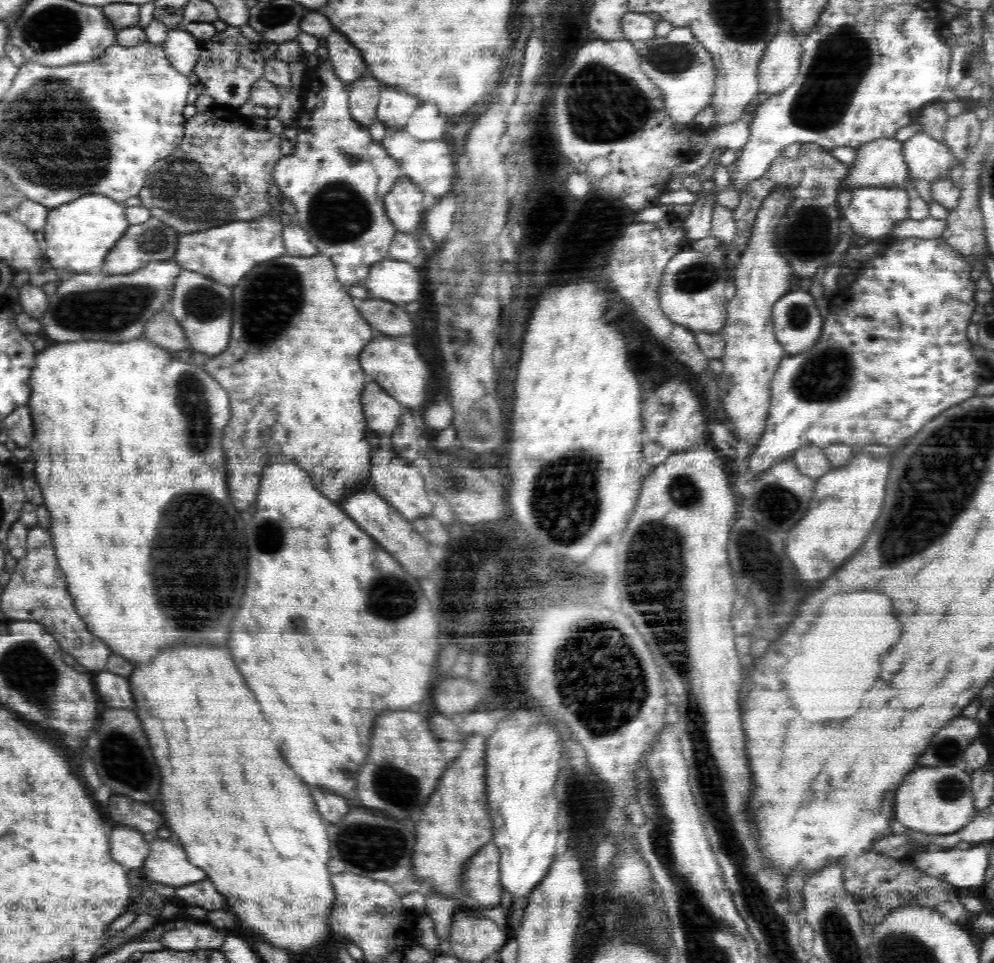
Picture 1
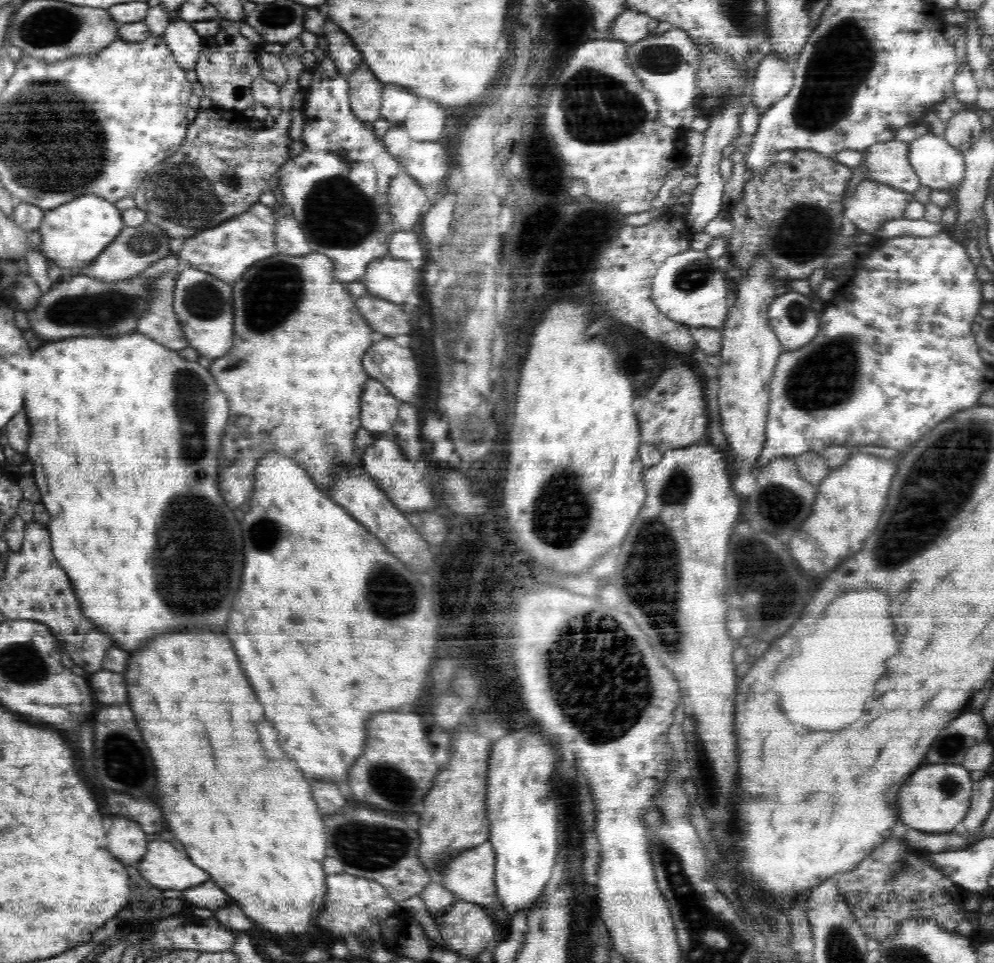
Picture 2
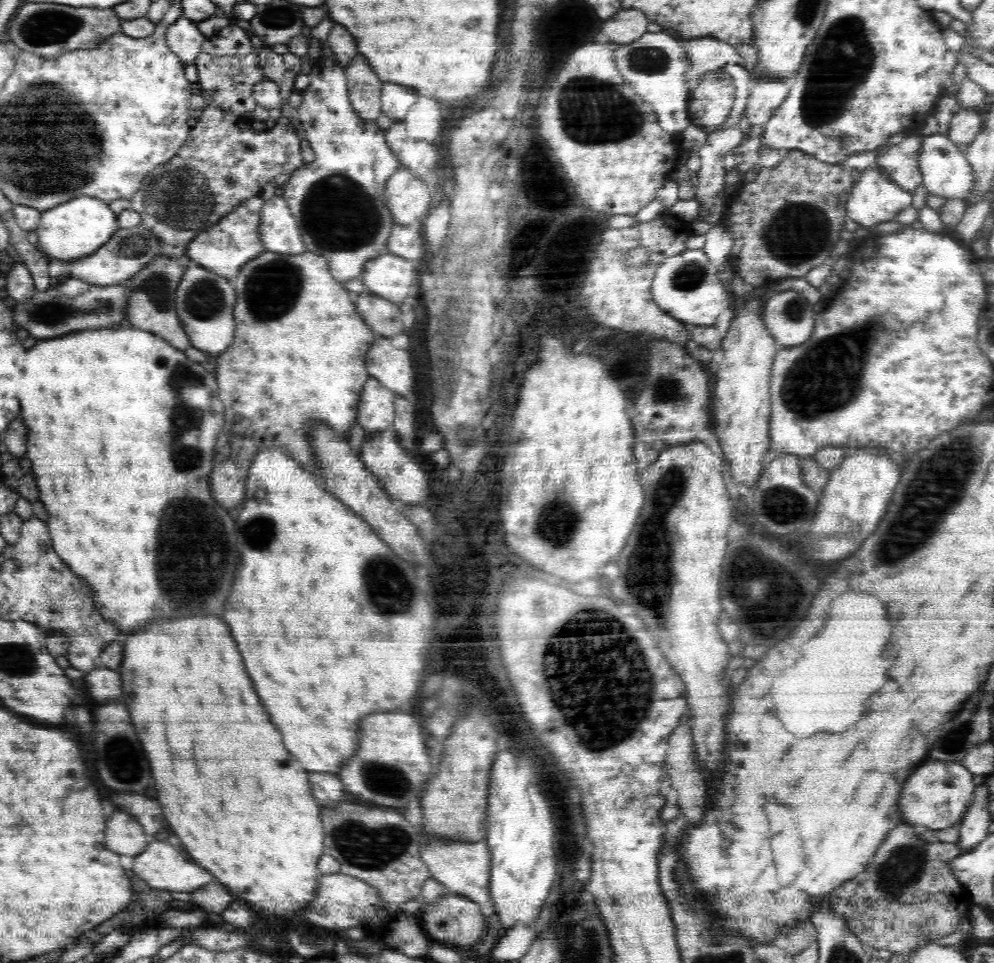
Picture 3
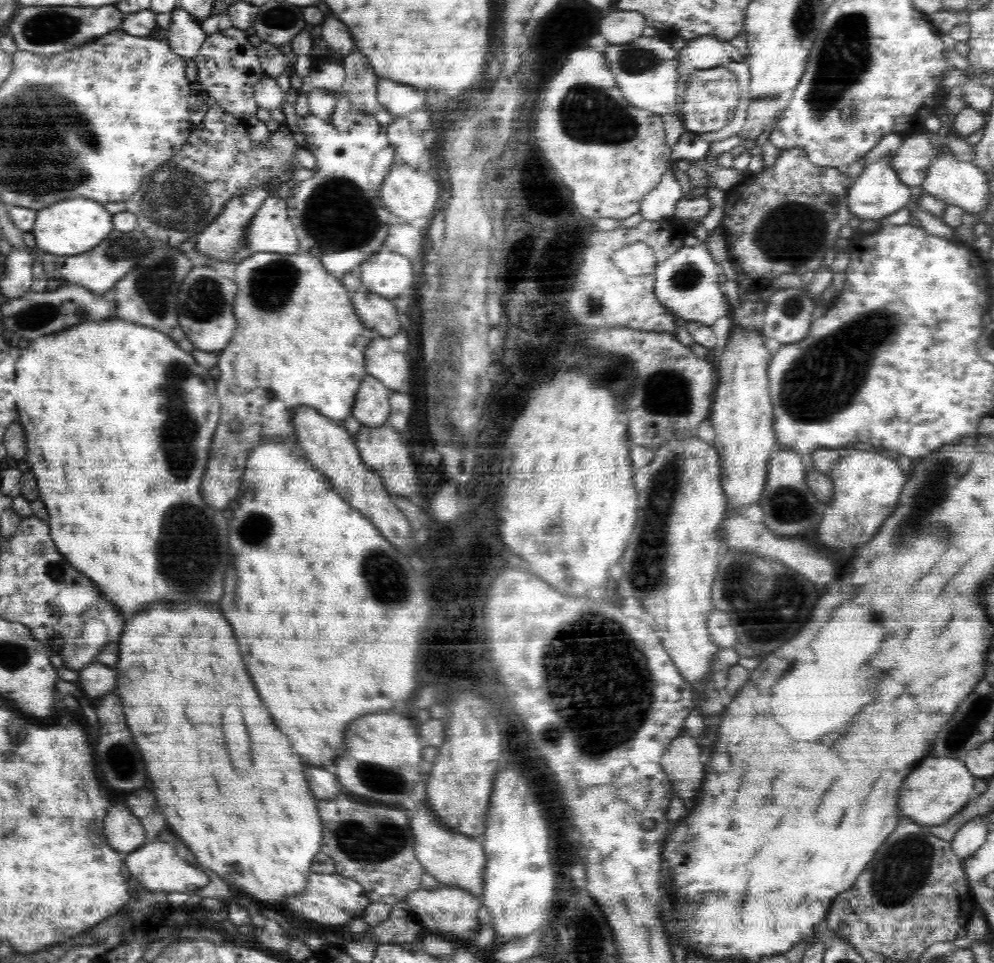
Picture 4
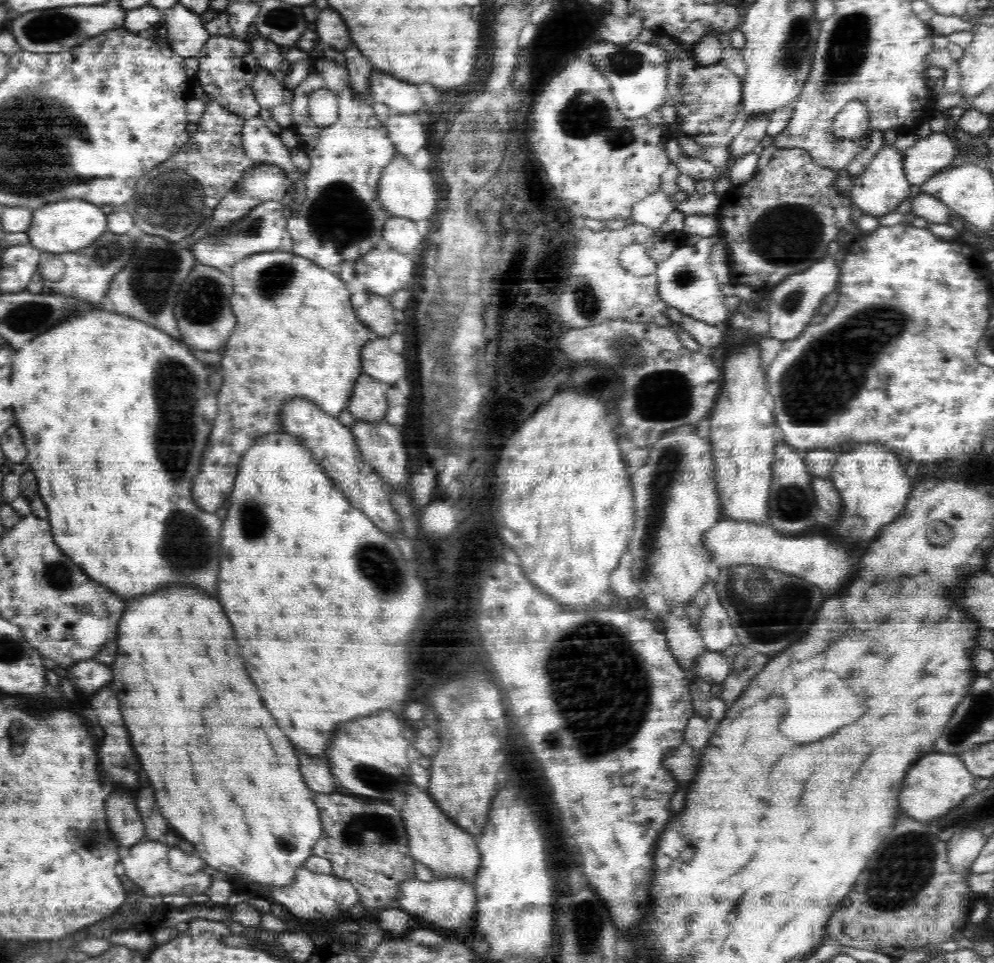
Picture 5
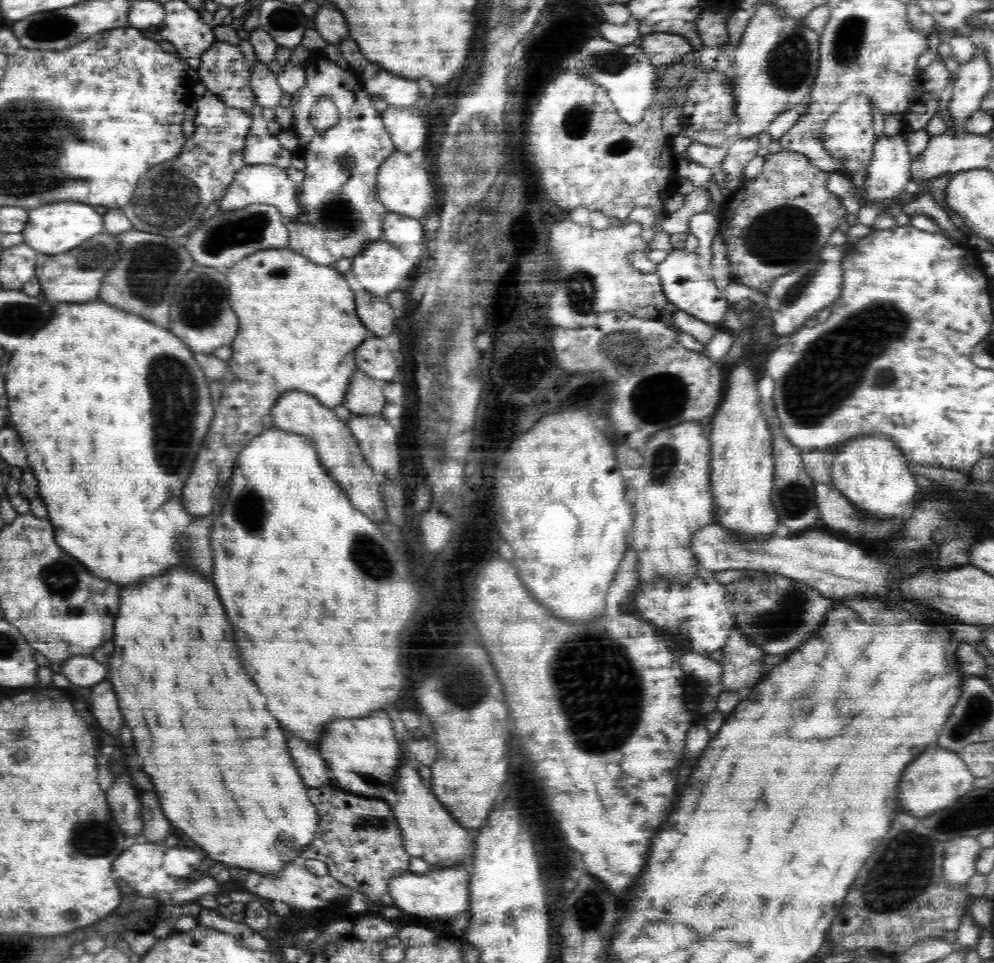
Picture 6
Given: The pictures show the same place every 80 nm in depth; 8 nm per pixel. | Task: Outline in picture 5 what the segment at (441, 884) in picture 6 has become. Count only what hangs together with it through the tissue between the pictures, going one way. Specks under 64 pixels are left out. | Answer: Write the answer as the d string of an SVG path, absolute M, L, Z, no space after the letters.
M436 878L432 882L408 880L402 882L397 899L400 903L399 908L417 917L422 925L446 929L458 928L468 919L473 918L477 901L473 884L462 878Z

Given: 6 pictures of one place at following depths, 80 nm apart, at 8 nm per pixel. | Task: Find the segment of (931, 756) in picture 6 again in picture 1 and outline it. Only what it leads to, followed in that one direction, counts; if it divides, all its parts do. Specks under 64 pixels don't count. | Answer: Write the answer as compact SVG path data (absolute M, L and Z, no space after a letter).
M962 765L914 770L900 784L894 803L897 826L926 833L948 834L959 831L973 820L973 814L976 812L971 776L966 774Z

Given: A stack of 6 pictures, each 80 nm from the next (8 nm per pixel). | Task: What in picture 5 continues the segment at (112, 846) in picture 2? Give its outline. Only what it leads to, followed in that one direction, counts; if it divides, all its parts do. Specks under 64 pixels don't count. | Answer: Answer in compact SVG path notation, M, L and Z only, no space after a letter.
M112 790L110 798L106 800L106 816L108 826L118 838L118 845L131 847L145 836L145 826L136 801L130 796L128 790Z

